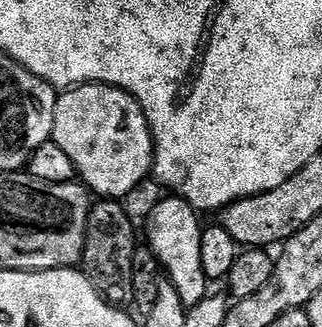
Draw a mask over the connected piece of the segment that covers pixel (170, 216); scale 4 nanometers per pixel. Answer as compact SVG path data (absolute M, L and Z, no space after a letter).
M168 196L161 200L149 213L145 225L146 244L162 265L168 280L179 294L187 309L197 306L209 293L209 282L203 275L200 262L200 240L202 222L200 216L185 200Z

